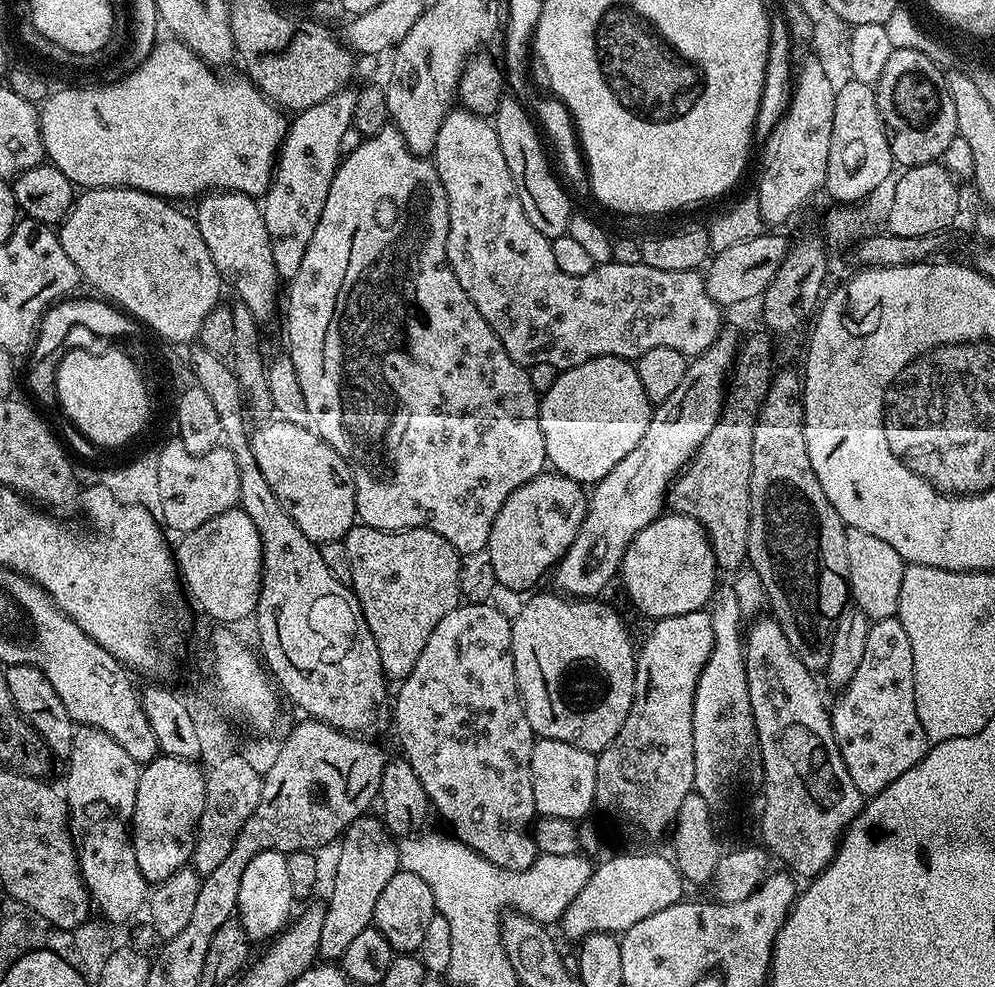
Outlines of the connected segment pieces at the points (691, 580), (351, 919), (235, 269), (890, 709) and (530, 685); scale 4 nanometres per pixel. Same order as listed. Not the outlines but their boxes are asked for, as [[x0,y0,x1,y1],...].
[[618,514,718,621],[319,814,400,962],[194,190,280,322],[830,616,930,798],[512,591,636,754]]

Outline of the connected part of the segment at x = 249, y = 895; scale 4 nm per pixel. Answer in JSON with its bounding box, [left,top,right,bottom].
[236,852,294,941]

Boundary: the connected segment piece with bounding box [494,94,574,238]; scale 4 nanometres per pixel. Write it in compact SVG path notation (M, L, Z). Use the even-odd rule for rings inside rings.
M506 94L496 107L494 123L498 143L502 145L502 155L506 157L506 166L510 166L510 174L514 178L518 198L522 198L522 210L526 210L526 218L530 218L530 222L534 222L534 227L542 230L542 234L546 237L565 235L574 215L573 197L566 191L561 177L554 171L545 141L529 109L527 112L512 94Z

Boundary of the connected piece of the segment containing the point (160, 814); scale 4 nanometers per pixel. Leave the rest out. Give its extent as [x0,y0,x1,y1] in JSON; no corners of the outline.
[130,754,206,885]

